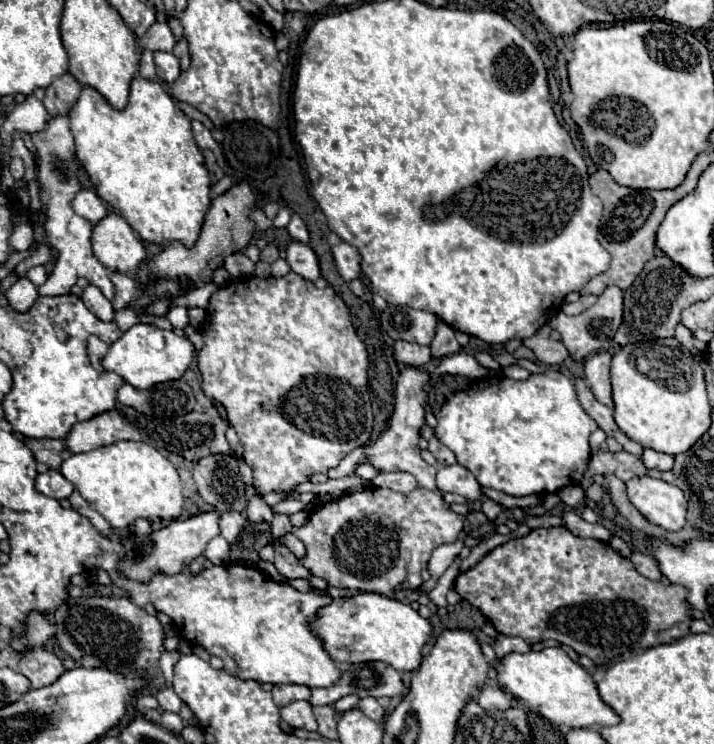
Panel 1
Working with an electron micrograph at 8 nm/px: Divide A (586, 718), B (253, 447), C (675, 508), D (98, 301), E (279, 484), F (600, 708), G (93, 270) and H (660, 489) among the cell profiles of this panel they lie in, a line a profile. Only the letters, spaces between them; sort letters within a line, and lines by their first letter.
A F
B E
C H
D
G

